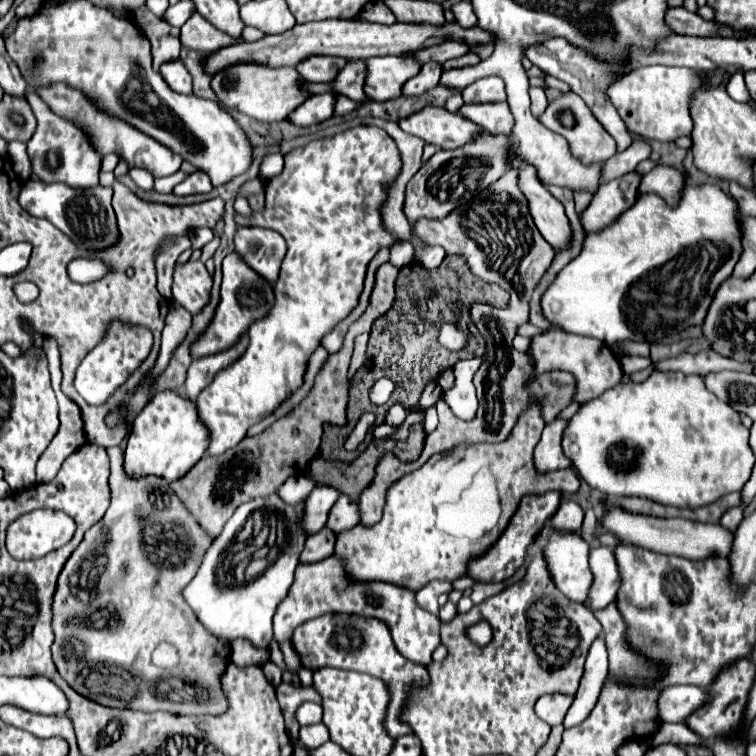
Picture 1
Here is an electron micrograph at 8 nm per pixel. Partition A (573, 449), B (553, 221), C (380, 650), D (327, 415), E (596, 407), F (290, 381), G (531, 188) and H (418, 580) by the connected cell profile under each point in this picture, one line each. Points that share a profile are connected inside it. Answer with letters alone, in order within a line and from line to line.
A E
B G
C
D
F
H

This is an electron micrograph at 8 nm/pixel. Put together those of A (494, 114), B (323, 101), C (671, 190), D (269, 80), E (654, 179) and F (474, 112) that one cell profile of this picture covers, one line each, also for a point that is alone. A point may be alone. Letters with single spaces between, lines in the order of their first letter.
A F
B
C E
D

